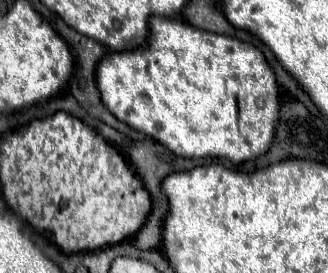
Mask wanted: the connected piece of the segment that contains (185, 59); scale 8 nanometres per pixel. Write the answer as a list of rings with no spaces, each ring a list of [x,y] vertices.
[[[154,16],[150,18],[150,34],[144,46],[138,46],[134,50],[124,50],[124,52],[108,52],[98,68],[96,68],[96,86],[100,90],[100,100],[102,104],[124,124],[128,124],[130,128],[144,132],[146,136],[158,140],[160,144],[164,144],[168,150],[172,150],[178,156],[184,158],[226,158],[230,162],[246,162],[252,158],[258,158],[260,154],[268,152],[272,138],[274,138],[274,126],[278,120],[278,84],[274,78],[272,68],[266,64],[264,56],[260,50],[254,50],[252,44],[242,42],[238,38],[230,38],[230,36],[222,36],[222,34],[214,34],[214,32],[206,32],[206,30],[198,30],[192,28],[190,24],[186,24],[184,20],[178,18],[160,18]]]

